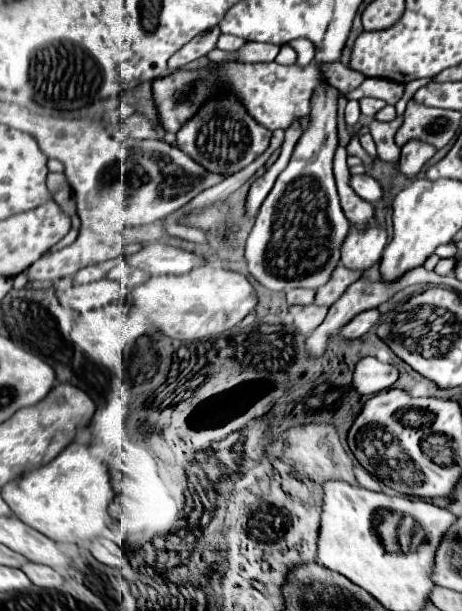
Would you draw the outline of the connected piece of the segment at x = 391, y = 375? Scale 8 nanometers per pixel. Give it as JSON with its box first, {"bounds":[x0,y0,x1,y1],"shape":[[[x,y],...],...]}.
{"bounds":[353,356,399,394],"shape":[[[373,356],[361,358],[355,366],[355,374],[353,374],[353,386],[359,394],[377,394],[381,390],[387,390],[395,384],[395,380],[399,378],[399,372],[395,366],[391,364],[383,364]]]}

